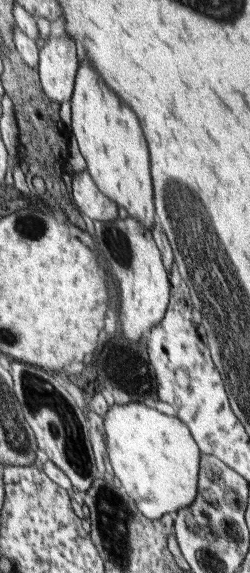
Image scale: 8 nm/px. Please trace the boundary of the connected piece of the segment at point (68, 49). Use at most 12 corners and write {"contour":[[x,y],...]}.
{"contour":[[54,31],[38,47],[40,87],[50,101],[74,93],[74,41]]}

